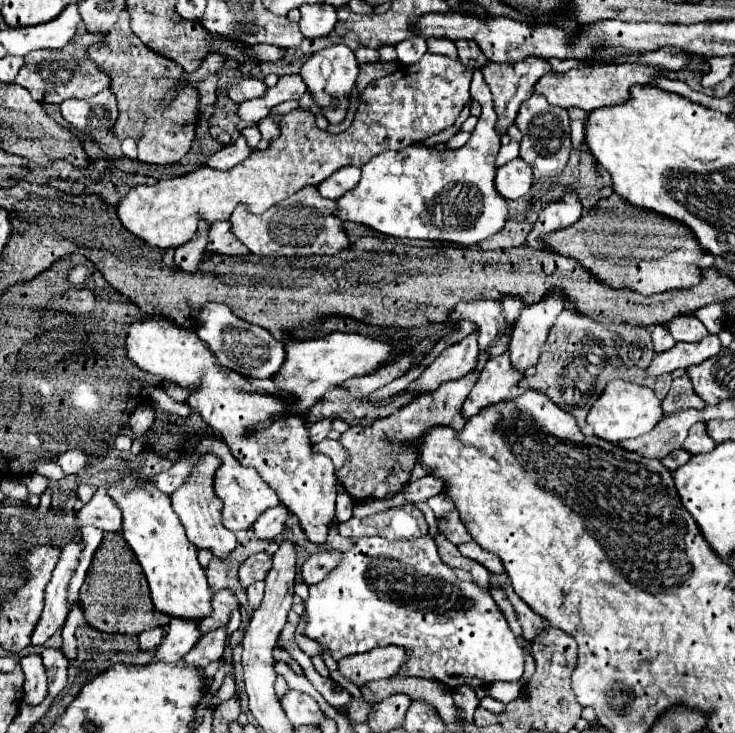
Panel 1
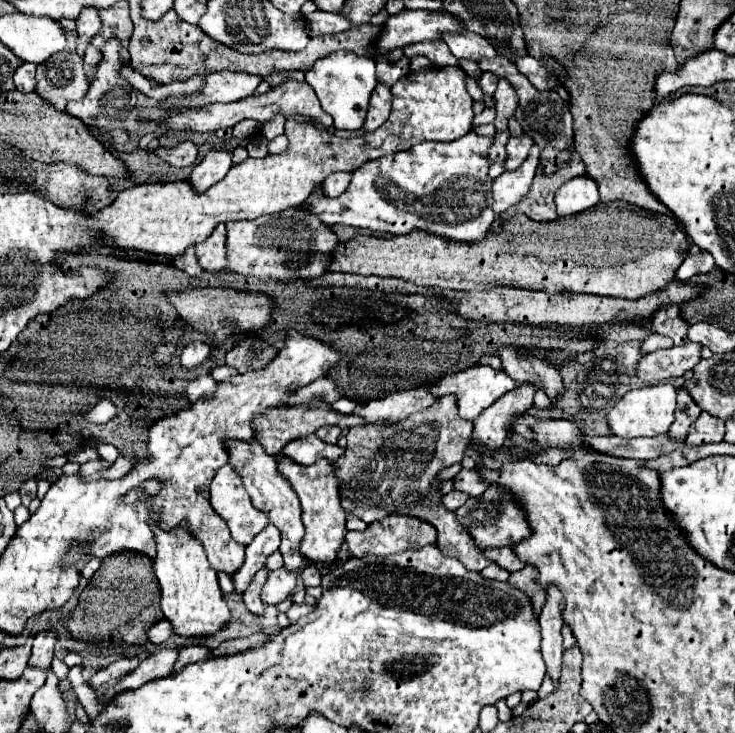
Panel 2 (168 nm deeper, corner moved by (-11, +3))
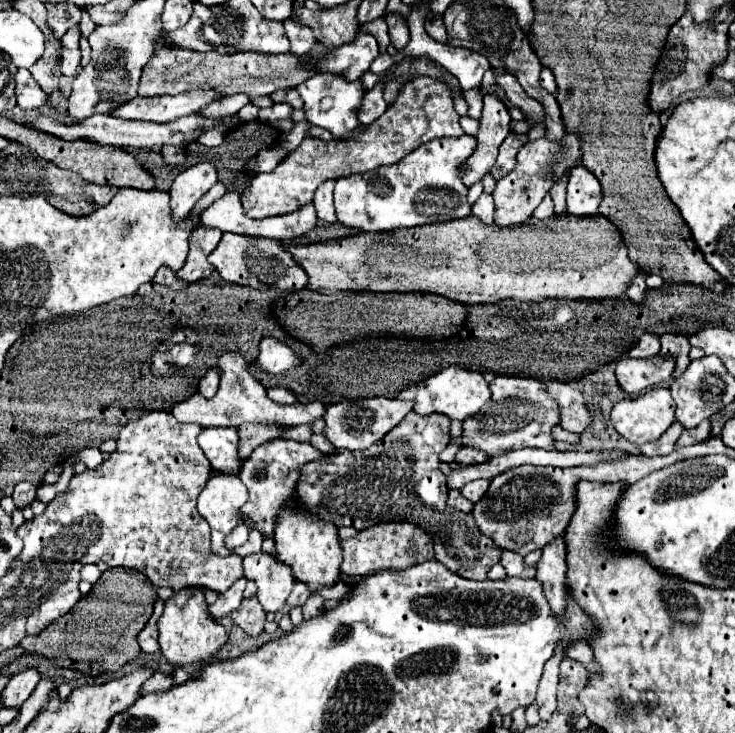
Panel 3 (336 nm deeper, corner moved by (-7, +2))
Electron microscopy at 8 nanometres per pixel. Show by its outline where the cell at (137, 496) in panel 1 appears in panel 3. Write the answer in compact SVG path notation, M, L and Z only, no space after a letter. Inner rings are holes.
M185 586L181 590L173 590L173 596L165 600L165 612L157 620L157 626L163 656L175 666L195 666L193 674L199 674L199 668L227 642L227 630L209 614L205 588Z

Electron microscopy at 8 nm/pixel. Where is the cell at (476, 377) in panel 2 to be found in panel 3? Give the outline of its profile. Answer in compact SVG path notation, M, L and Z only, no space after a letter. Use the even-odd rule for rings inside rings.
M453 366L453 368L441 370L439 374L427 378L427 380L421 380L415 386L405 388L401 394L397 394L397 398L415 402L413 410L423 414L423 416L439 412L439 414L445 414L453 420L465 422L465 420L473 418L475 414L479 414L479 410L487 404L487 400L491 400L491 392L489 392L489 384L487 384L487 380L483 378L481 372Z

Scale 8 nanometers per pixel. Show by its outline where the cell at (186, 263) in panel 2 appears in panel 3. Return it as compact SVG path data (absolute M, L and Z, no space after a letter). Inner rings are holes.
M169 266L159 268L157 274L155 274L155 278L153 278L153 282L157 282L157 284L165 284L165 286L171 286L171 288L175 288L175 290L183 290L183 288L187 286L187 282L181 280L181 278L177 276L177 272L171 270Z

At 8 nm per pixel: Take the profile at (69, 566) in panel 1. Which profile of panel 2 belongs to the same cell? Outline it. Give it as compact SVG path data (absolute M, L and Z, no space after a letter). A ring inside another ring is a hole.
M53 631L39 633L33 639L29 665L31 667L39 667L39 669L49 669L49 665L53 661L53 647L55 647L55 633Z

